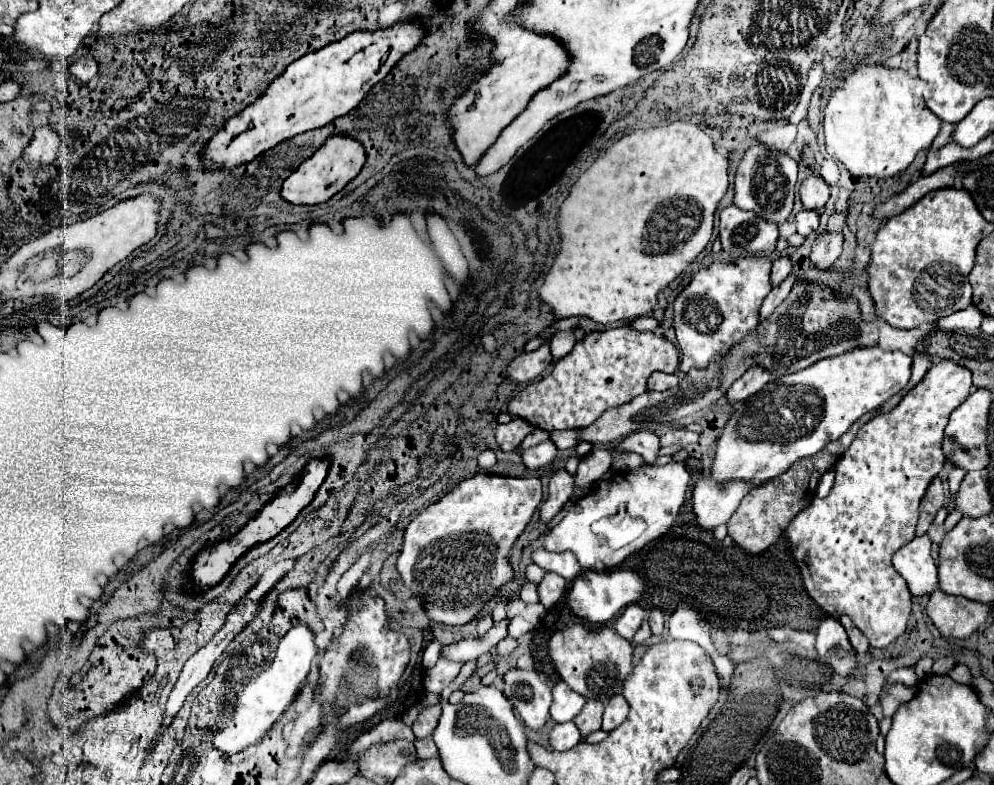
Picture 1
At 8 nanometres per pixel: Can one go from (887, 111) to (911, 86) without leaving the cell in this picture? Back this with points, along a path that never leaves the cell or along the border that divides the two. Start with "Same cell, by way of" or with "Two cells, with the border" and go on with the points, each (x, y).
Same cell, by way of (899, 94)

